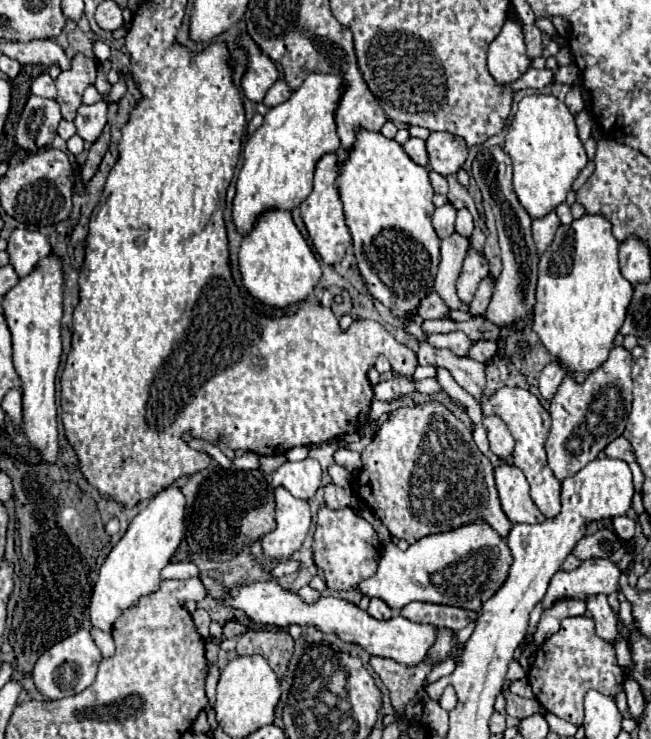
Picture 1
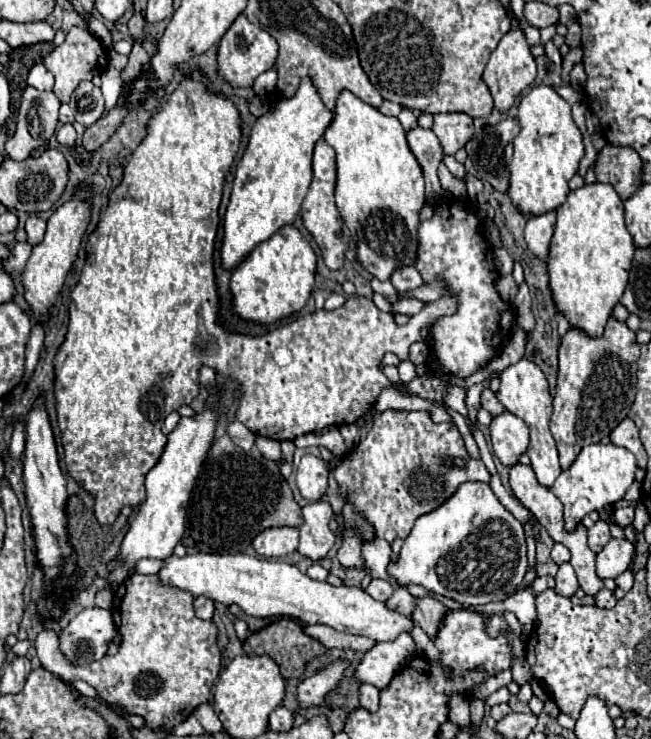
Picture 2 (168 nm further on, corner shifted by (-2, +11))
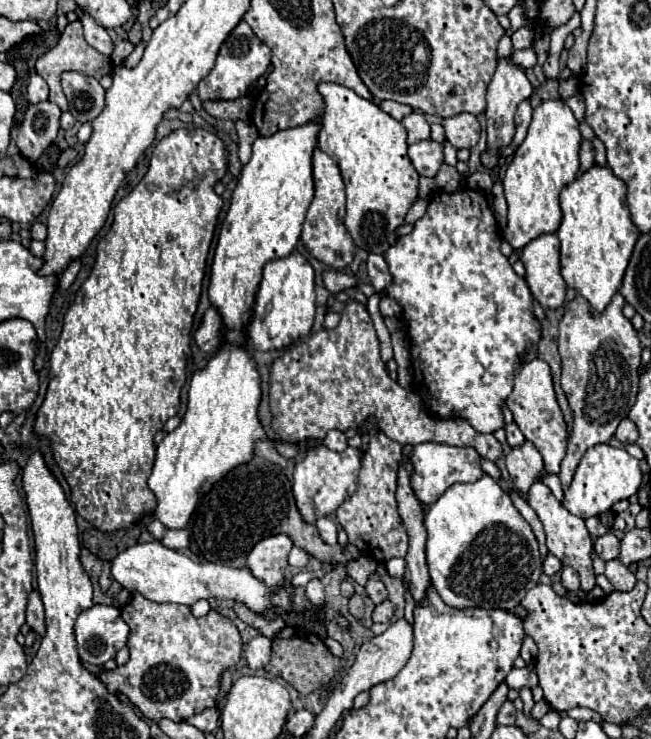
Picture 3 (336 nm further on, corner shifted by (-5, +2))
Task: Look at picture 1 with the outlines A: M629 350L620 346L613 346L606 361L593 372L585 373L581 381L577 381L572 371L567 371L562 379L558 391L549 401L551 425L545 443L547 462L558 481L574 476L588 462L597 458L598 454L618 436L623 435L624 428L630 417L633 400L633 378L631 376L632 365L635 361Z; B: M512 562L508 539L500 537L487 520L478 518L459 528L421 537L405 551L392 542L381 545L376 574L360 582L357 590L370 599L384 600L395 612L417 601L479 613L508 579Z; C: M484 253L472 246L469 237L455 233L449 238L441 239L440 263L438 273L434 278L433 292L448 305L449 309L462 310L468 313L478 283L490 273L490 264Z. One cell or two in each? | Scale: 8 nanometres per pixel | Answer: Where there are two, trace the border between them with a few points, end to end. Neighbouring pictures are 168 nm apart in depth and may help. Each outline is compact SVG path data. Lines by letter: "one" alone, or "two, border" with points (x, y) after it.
A: one
B: one
C: two, border (470, 242), (464, 253), (460, 274), (455, 285), (457, 298), (467, 305)

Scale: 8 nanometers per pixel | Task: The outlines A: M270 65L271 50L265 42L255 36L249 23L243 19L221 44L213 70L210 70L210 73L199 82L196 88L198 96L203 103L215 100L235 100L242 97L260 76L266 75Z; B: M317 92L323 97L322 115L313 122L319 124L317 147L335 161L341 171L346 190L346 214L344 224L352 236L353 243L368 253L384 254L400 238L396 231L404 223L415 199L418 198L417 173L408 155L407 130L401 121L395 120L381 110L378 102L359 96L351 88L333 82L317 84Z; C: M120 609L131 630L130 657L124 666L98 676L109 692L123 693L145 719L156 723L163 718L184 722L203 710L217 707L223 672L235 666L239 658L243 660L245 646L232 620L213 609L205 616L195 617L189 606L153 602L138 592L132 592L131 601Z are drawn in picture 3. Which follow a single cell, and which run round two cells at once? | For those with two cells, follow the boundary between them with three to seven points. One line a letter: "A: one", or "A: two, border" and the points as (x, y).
A: one
B: one
C: one

